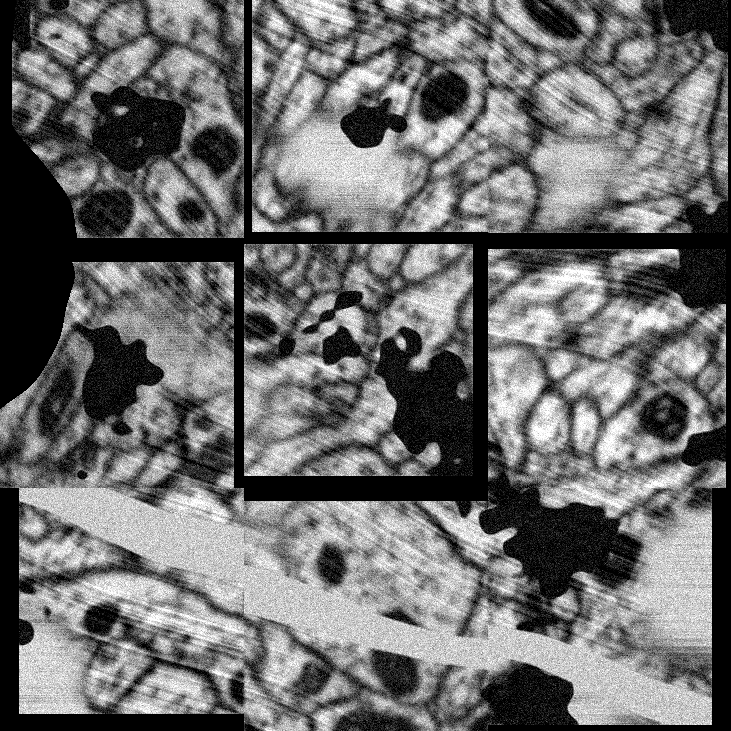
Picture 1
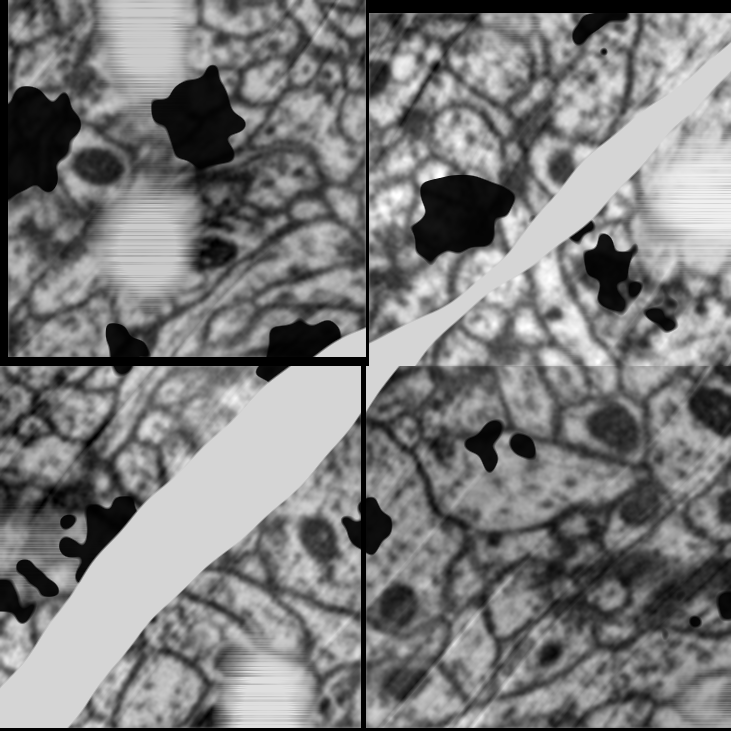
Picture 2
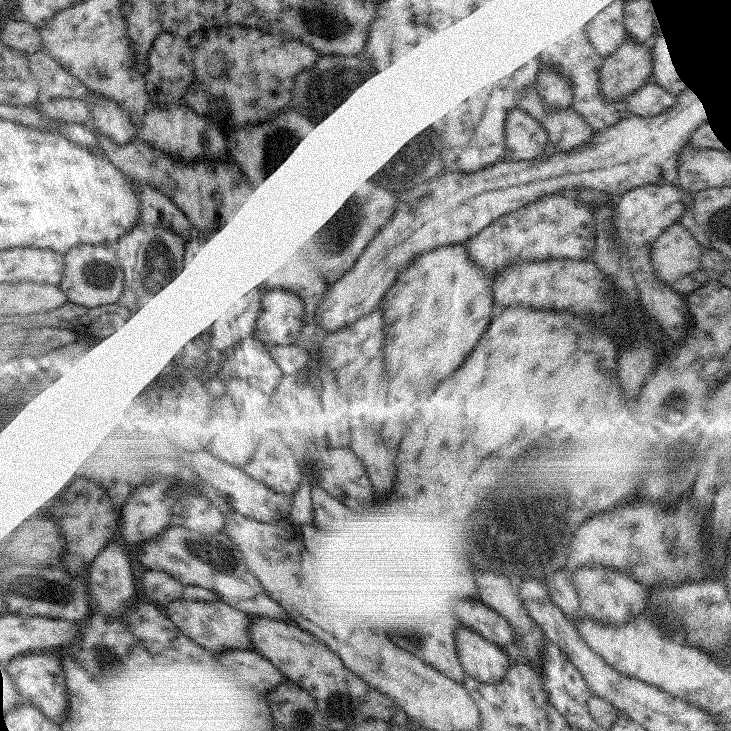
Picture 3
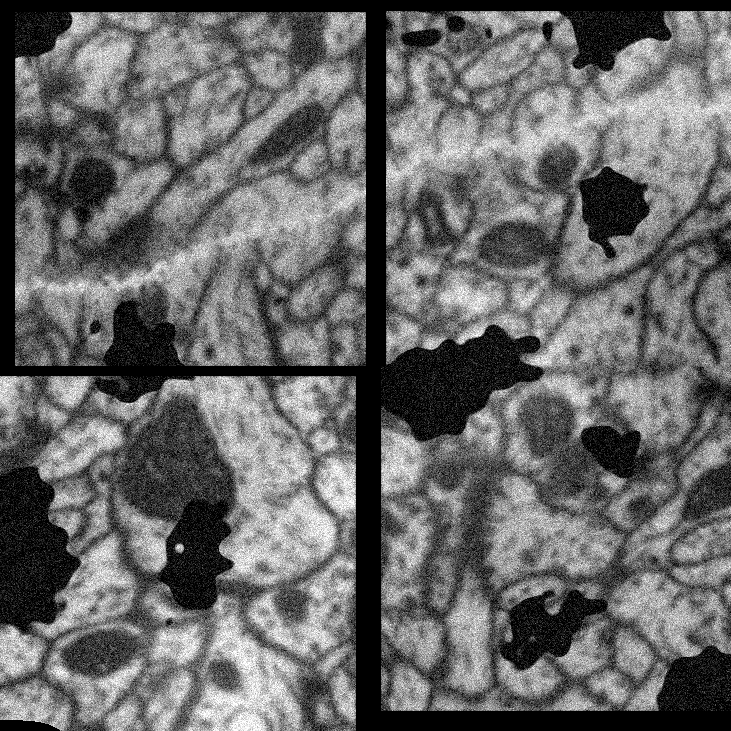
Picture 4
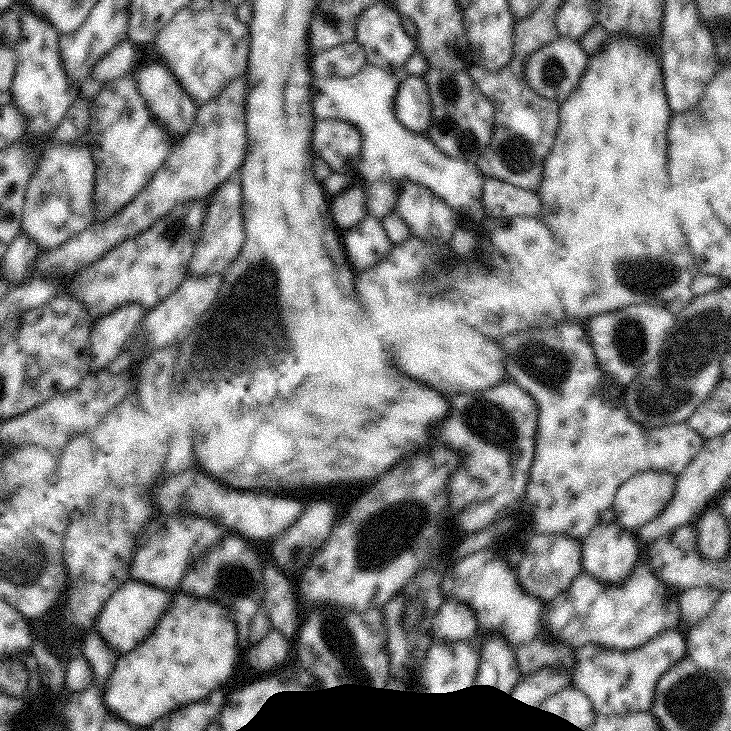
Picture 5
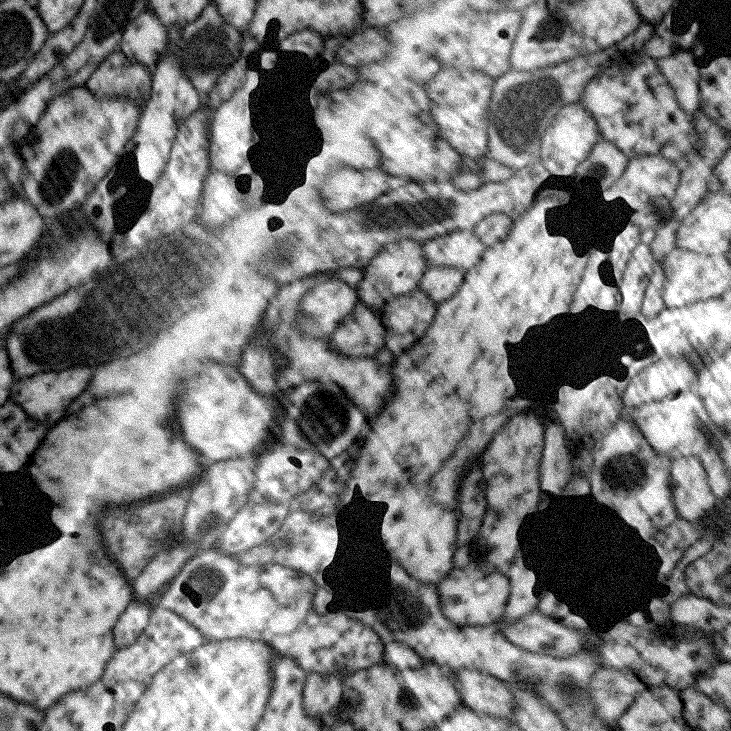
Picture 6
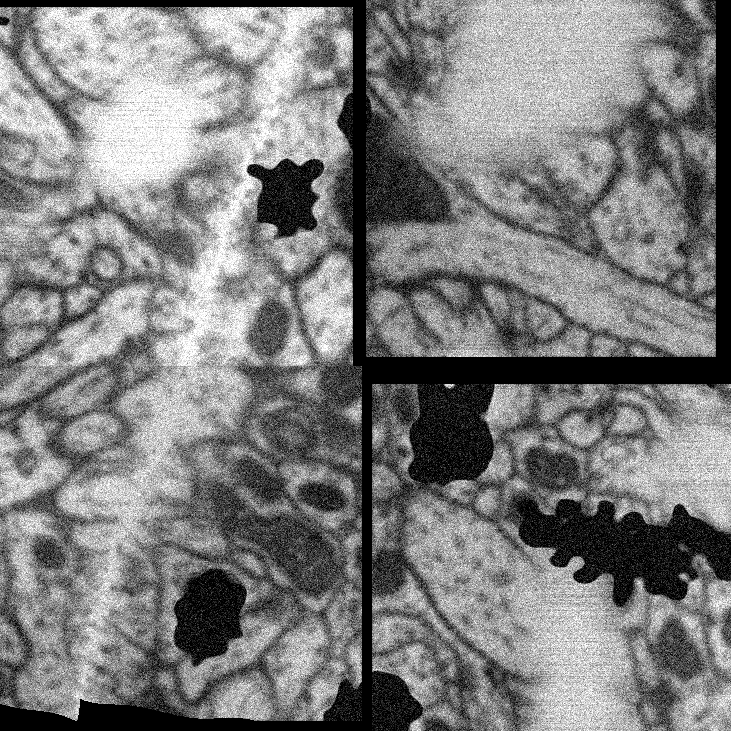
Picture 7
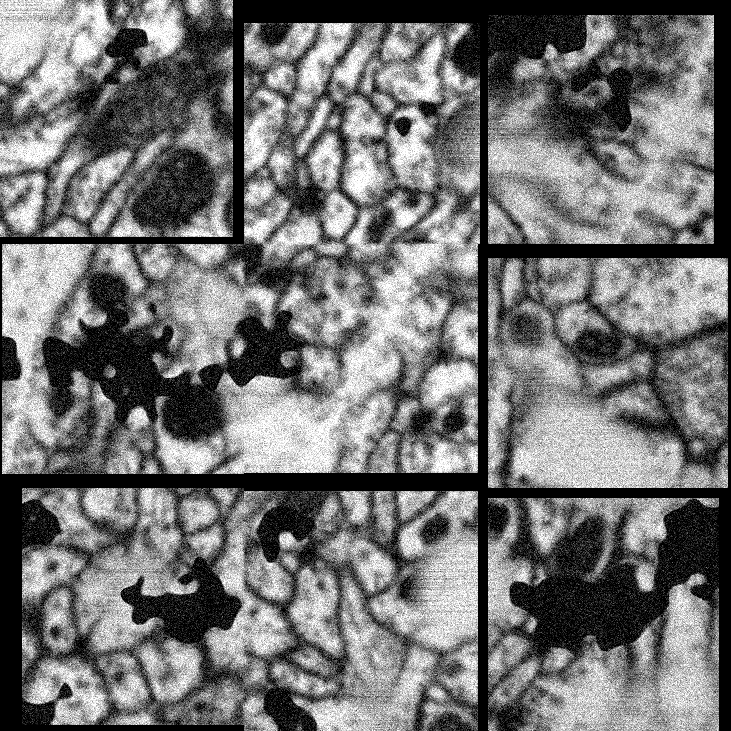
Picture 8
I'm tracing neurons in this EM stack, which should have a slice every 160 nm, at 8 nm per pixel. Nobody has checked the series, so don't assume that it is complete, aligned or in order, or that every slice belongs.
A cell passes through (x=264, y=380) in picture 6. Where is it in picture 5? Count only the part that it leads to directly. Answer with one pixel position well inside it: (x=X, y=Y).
(x=350, y=208)

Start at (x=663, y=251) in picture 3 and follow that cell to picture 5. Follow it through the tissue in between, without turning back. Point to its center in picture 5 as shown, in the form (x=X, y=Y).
(x=450, y=623)

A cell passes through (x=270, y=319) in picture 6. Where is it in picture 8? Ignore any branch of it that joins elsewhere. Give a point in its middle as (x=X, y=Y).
(x=174, y=667)

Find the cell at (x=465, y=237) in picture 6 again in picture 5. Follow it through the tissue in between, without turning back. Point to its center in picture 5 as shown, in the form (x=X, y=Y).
(x=392, y=152)

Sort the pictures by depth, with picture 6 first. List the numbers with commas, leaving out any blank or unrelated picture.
6, 8, 7, 5, 4, 3, 2, 1

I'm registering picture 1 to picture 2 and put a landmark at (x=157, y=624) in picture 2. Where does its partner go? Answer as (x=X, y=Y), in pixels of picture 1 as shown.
(x=156, y=633)

